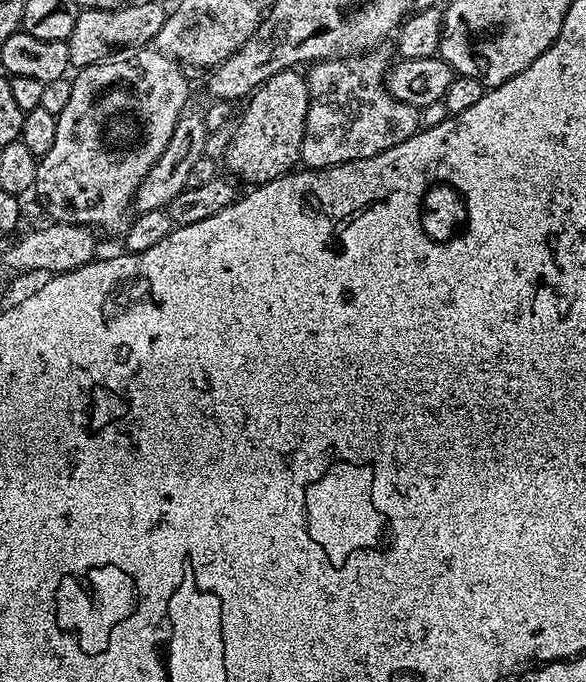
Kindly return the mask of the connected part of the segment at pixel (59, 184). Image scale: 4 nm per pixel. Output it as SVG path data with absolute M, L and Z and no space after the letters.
M140 50L129 56L132 56L129 60L112 58L91 64L71 77L70 100L56 117L58 131L54 146L39 157L36 165L34 196L40 199L41 206L52 215L49 217L55 223L74 224L89 230L119 229L133 207L142 178L146 178L150 166L162 158L162 150L166 150L174 126L185 115L187 108L184 107L188 104L185 69L155 50Z

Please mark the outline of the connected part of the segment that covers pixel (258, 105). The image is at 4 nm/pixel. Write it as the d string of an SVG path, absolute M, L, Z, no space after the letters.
M289 70L274 74L247 97L243 105L244 113L241 114L240 121L239 116L235 121L228 149L222 157L222 164L233 172L231 175L237 181L245 180L248 186L264 184L268 180L284 176L300 164L302 134L308 109L308 82L298 73L299 71Z

